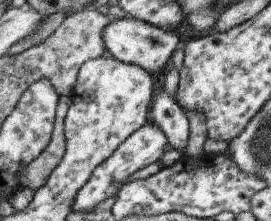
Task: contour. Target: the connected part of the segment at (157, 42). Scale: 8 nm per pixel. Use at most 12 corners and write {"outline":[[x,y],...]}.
{"outline":[[132,17],[104,28],[106,49],[152,78],[168,71],[177,30]]}

